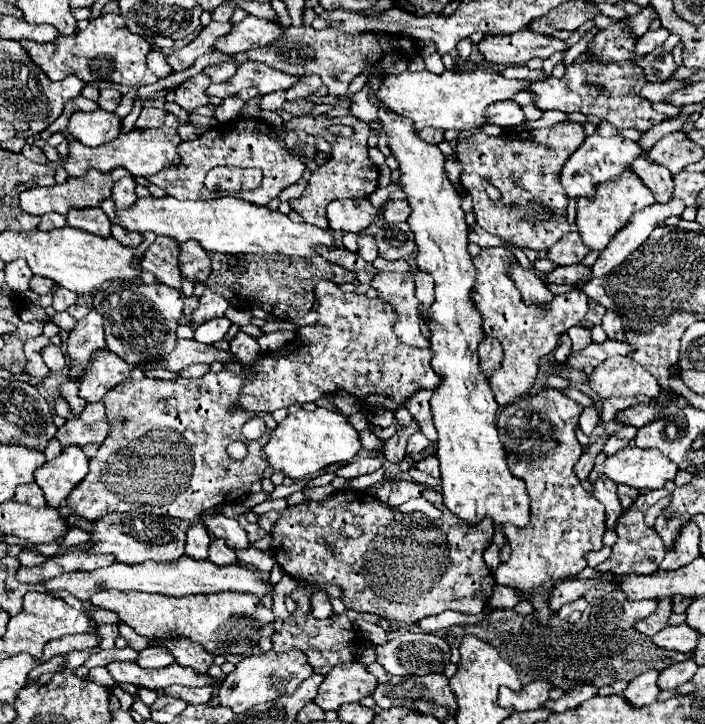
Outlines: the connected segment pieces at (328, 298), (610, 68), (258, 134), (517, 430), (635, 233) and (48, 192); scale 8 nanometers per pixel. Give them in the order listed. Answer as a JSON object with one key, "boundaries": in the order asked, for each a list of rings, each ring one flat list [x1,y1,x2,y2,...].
{"boundaries":[[[322,280,314,288,316,294,316,312,318,320,316,324,302,326,296,332,296,338,278,352,264,352,256,362,244,364,238,360,238,364,224,364,230,372,254,372,254,378,250,378,238,398,238,404,234,410,246,410,246,412,274,412,278,408,288,408,292,404,304,404,304,402,316,402,322,394,334,394,334,392,348,392,354,396,362,406,372,408,384,408,390,412,396,412,400,408,406,408,406,400,414,396,418,390,434,390,438,384,438,376,434,376,434,370,430,368,430,348,414,348,408,344,402,344,398,336,394,334,394,320,396,312,394,306,384,302,382,298,368,298,364,294,356,292,344,292,336,282]],[[580,56,576,58,574,64,566,66,566,76,562,80,558,78,546,78,546,80,540,80,540,82,534,82,528,92,534,94,534,106,542,112,546,110,562,110,562,112,582,112,582,114,592,114,592,116,598,116,600,120,606,120,610,122,612,126,616,128,636,128,640,132,646,132,650,130,652,126,660,124,666,116,664,114,658,114,652,110,652,104,644,98,638,96,638,90,646,84,646,78,644,78,644,72,640,66,636,64,596,64,592,60,588,60,586,56]],[[236,118,232,122,224,122,218,124,212,130,206,130,208,140,204,142,204,134,198,136,196,140,186,140,180,142,178,146,178,156,180,162,172,164,168,168,164,168,162,172,154,174,148,178,148,182,160,186,168,196,174,196,178,200,206,200,221,196,218,193,207,191,204,186,204,178,206,172,212,166,238,166,238,168,260,168,264,172,264,182,260,188,246,192,237,192,235,196,256,204,256,206,266,206,272,198,276,198,284,188,288,188,290,184,296,184,302,174,304,174,304,164,300,162,298,156,282,150,282,144,288,144,294,152,306,156,308,160,314,158,314,146,320,146,323,153,330,154,332,152,332,145,326,142,322,137,311,136,304,134,304,132,294,132,294,130,286,130,280,128,278,133,272,132,272,126,260,120,250,120,250,118]],[[542,388,536,396,524,398,520,404,510,404,502,408,500,418,498,418,498,434,504,444,504,450,508,454,508,466,516,478,522,478,526,482,526,492,530,496,530,524,522,530,514,526,506,526,504,534,506,540,512,548,512,556,508,562,500,564,494,572,494,578,498,584,510,584,518,588,520,592,532,592,530,602,534,604,534,616,548,624,548,618,552,616,548,608,548,598,550,590,542,590,544,580,562,580,566,576,574,576,586,568,586,552,602,548,602,534,606,530,604,520,604,506,590,496,584,488,582,482,574,476,574,464,582,456,582,446,576,440,576,426,578,426,578,416,582,412,582,406,568,396,560,394,554,388]],[[670,200,666,204,652,204,644,210,634,212,628,226,614,234,610,244,600,252,598,260,590,266,592,278,604,276,612,268,620,266,626,260,626,256,632,254,660,222,664,222,668,216,680,216,682,212,684,212,682,200]],[[90,170,84,178,68,178,62,186,50,186,50,188,28,188,20,194,20,210,22,212,28,212,28,214,34,214,34,216,42,216,42,214,48,214,48,212,58,212,58,214,66,214,70,208,90,208,90,206,98,206,102,198,108,198,110,196,110,188,114,184,114,180,120,178,120,174,114,172,108,172,108,174,102,174,102,172,96,172,96,170]]]}

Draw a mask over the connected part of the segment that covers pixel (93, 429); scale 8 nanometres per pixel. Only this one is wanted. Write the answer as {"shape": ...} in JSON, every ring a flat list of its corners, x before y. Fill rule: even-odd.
{"shape":[[72,418,72,420,66,420,66,424,56,430,54,438,60,442,62,448,66,448,66,446,82,448,84,444,90,444,90,442,102,444,106,434,108,434,108,420,84,424,80,418]]}

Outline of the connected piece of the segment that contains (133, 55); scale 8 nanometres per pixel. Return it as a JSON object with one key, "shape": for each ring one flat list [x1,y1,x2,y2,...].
{"shape":[[100,14,86,30,76,32,76,36,56,38,46,44,22,40,22,46,50,80,64,80,74,74,86,84,106,80,122,86,136,86,142,80,146,72,146,54,150,52,150,42,144,36,132,34,120,14]]}

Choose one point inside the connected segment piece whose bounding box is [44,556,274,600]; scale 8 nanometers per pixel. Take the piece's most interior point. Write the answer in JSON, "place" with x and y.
{"place":[185,576]}

